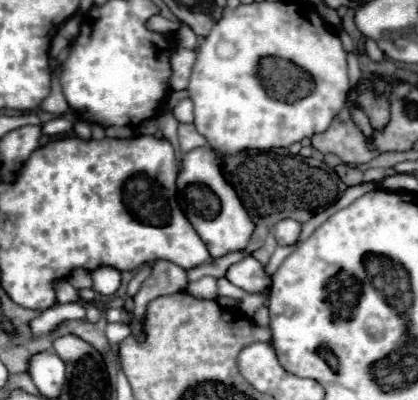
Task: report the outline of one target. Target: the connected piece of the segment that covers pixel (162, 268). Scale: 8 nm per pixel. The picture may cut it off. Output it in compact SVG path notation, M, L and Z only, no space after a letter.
M156 261L154 263L152 275L144 281L142 289L134 295L134 317L136 317L136 323L132 327L132 333L138 339L144 339L142 337L142 323L144 323L146 303L156 299L156 297L160 297L160 295L170 295L170 293L184 291L186 289L184 275L186 275L186 271L182 267L178 267L178 265L174 265L172 261Z

